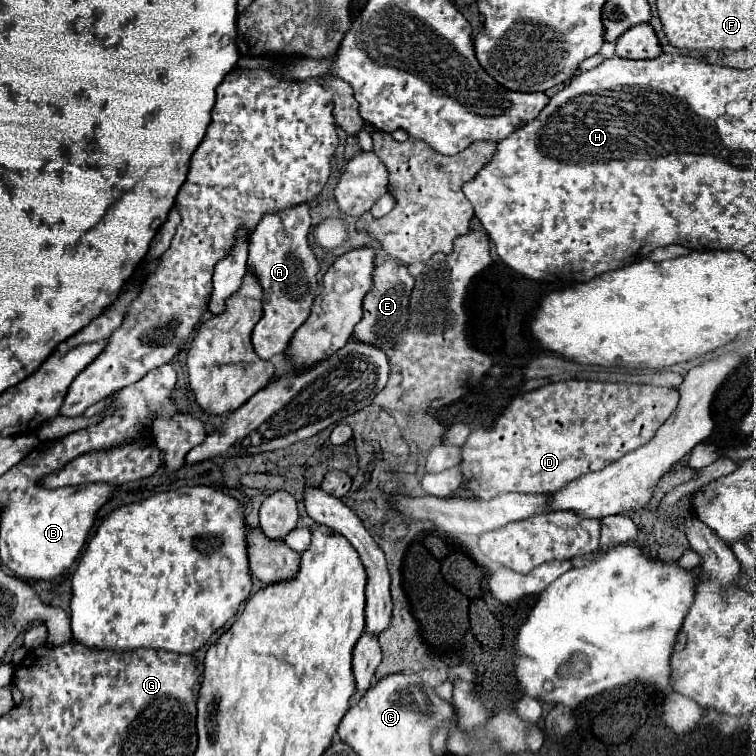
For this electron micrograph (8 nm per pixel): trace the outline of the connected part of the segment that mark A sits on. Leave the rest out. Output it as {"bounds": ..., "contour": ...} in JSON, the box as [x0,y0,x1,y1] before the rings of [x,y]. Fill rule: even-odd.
{"bounds":[248,206,318,358],"contour":[[[294,206],[278,214],[266,214],[252,234],[248,248],[248,270],[254,274],[264,290],[262,318],[252,330],[252,344],[260,358],[282,354],[294,332],[310,316],[310,306],[318,296],[318,262],[308,246],[310,214],[308,206]]]}

